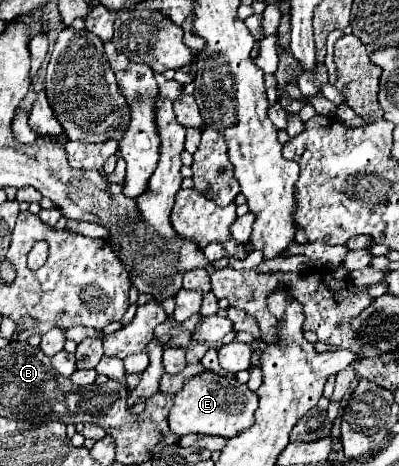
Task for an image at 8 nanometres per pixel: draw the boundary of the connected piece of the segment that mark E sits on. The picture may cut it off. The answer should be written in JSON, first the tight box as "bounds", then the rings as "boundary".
{"bounds":[168,372,258,438],"boundary":[[[202,372],[200,376],[184,382],[184,388],[174,396],[174,406],[168,414],[168,426],[172,434],[210,434],[232,438],[238,432],[246,430],[254,422],[254,412],[258,408],[258,396],[236,378],[218,372]]]}

